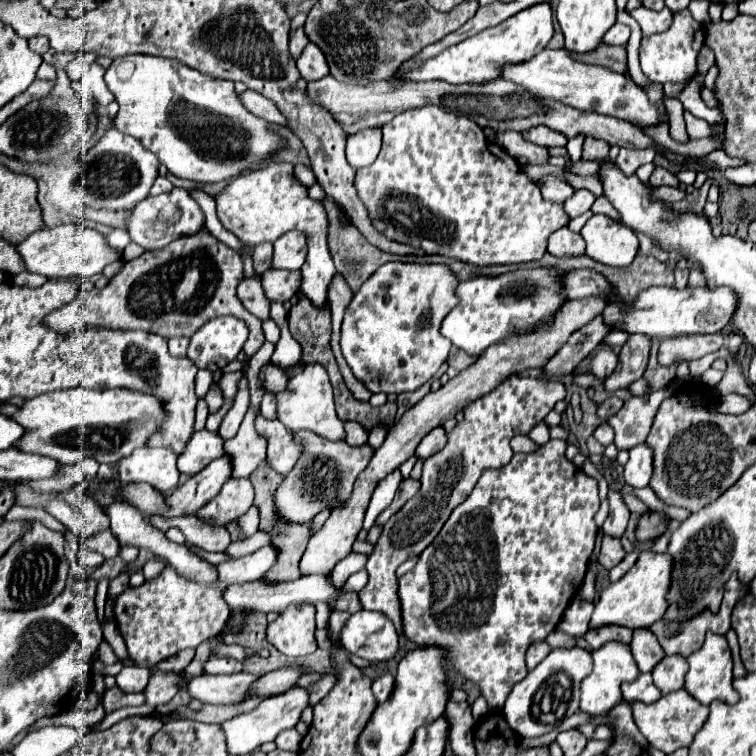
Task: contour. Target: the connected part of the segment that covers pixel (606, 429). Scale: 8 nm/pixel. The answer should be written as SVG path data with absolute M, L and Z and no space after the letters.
M604 422L604 424L600 424L600 426L594 430L594 438L596 438L602 446L608 446L608 444L614 440L614 430Z

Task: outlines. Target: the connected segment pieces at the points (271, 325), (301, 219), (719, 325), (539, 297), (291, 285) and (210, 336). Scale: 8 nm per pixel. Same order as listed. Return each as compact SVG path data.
M264 320L264 336L266 336L268 342L278 344L278 340L280 340L280 328L276 326L274 320Z
M274 162L266 168L252 170L248 174L232 180L218 196L218 218L220 222L234 232L242 242L256 246L262 242L274 242L290 230L298 230L308 240L308 256L302 272L302 292L312 300L312 304L320 306L326 302L328 284L336 272L334 260L328 248L328 214L322 200L314 200L308 196L308 188L300 184L294 176L294 164L290 162Z
M648 288L638 296L634 302L634 308L626 308L622 302L608 304L604 314L604 320L608 324L620 326L622 330L630 334L646 334L646 336L680 336L680 334L706 334L706 332L718 332L722 330L734 312L736 296L728 292L728 288Z
M556 266L518 268L498 276L476 276L458 284L460 304L444 318L442 336L458 350L470 356L480 356L490 344L498 344L510 336L534 332L538 326L552 322L564 300L564 272Z
M266 270L262 274L262 288L270 302L286 302L300 288L300 272Z
M220 316L204 324L192 338L188 358L198 366L214 372L238 356L248 340L248 326L236 316Z

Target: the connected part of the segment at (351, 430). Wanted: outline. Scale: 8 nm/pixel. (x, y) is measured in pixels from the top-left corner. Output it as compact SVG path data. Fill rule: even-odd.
M344 420L344 428L346 428L346 440L348 444L356 446L356 444L364 444L368 440L368 430L356 422L356 420Z

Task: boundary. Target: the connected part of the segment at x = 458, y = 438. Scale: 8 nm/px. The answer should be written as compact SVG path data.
M510 376L496 390L464 408L464 420L448 432L446 446L424 462L420 492L412 500L408 500L402 510L396 512L382 528L376 548L366 564L366 570L370 574L368 586L358 592L364 610L384 612L396 626L398 634L404 636L396 568L404 560L418 556L436 538L436 534L448 520L452 508L472 492L484 470L500 468L510 462L514 454L510 448L512 436L528 434L534 424L544 420L544 416L554 408L558 400L564 400L564 396L566 392L562 382Z

